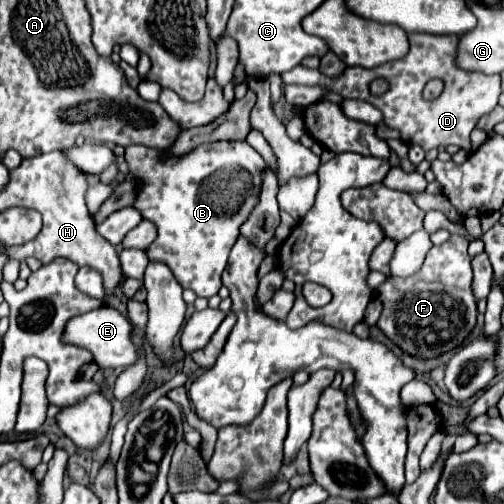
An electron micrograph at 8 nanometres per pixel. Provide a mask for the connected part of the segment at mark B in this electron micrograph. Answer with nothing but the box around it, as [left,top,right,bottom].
[125,140,265,298]

